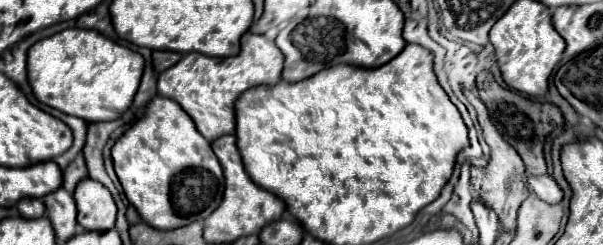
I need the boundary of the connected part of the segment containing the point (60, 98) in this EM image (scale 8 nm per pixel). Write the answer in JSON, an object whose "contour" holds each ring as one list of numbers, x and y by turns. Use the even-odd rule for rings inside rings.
{"contour":[[66,29,34,43,28,51,28,81,36,99,84,121,114,121,132,103,144,71,140,53,94,29]]}

